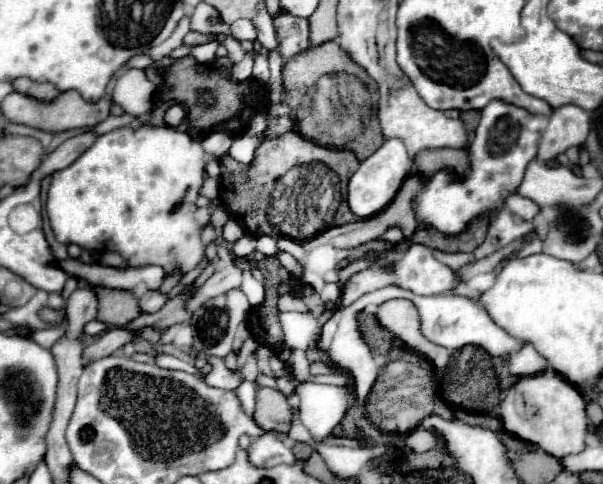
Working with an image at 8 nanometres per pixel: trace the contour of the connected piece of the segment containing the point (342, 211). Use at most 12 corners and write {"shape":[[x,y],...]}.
{"shape":[[343,200],[333,224],[343,226],[357,222],[355,214],[351,214],[347,202]]}

